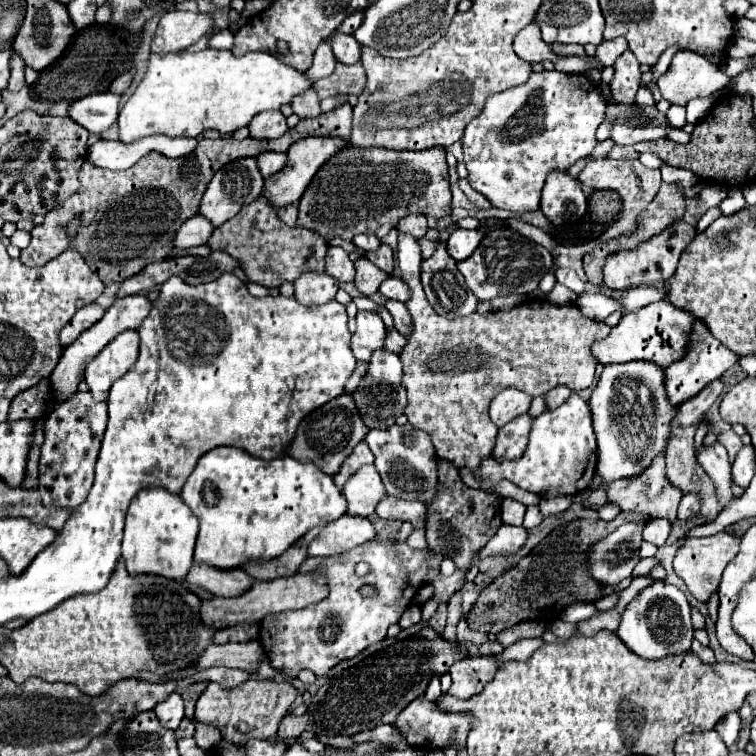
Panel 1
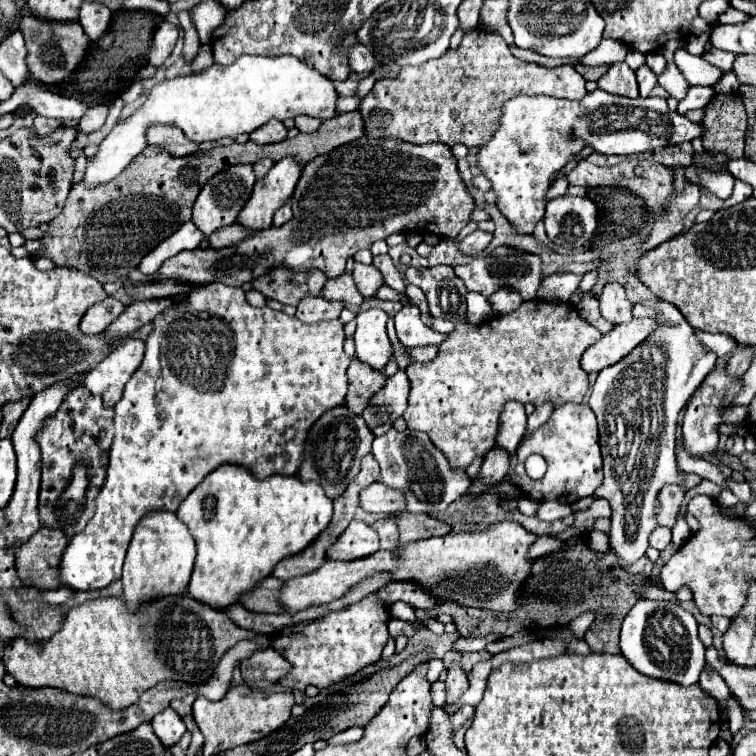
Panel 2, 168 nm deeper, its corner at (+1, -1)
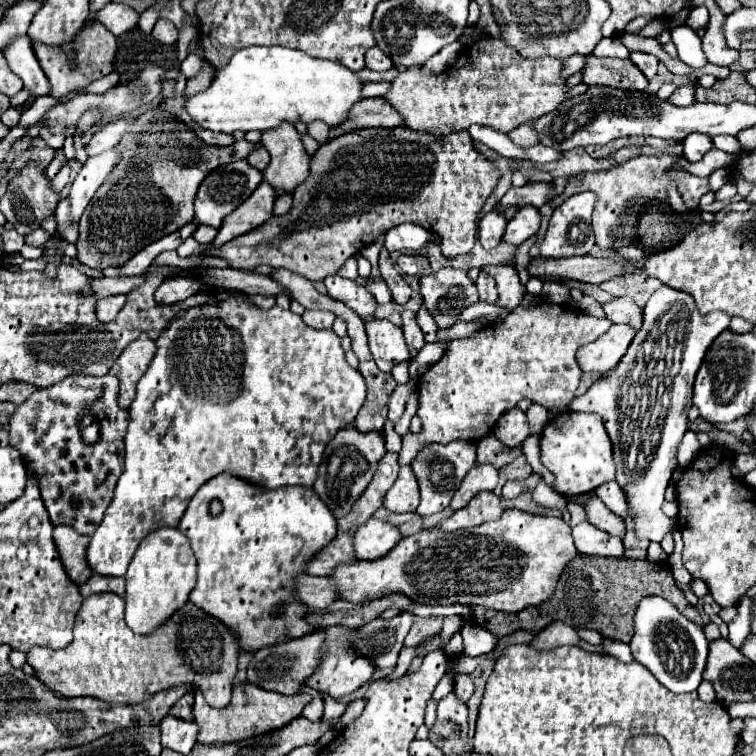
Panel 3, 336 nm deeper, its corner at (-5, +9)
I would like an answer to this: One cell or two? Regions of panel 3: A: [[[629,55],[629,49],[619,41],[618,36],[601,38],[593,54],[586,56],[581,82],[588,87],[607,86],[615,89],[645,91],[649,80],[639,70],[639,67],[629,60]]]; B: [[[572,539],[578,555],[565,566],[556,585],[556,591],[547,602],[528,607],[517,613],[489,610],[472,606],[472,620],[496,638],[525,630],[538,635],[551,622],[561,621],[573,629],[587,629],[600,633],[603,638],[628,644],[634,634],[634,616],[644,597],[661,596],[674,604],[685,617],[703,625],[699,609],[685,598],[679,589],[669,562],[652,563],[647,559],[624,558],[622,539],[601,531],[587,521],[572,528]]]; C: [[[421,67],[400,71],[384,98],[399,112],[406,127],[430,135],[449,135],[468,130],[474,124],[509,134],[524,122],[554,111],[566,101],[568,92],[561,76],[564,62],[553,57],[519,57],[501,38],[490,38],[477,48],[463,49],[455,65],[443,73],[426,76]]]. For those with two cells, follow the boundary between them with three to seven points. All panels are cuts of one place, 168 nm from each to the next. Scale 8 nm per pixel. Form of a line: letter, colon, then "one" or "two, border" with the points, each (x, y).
A: two, border (592, 55), (610, 57), (628, 58)
B: two, border (578, 554), (601, 556), (623, 558)
C: one

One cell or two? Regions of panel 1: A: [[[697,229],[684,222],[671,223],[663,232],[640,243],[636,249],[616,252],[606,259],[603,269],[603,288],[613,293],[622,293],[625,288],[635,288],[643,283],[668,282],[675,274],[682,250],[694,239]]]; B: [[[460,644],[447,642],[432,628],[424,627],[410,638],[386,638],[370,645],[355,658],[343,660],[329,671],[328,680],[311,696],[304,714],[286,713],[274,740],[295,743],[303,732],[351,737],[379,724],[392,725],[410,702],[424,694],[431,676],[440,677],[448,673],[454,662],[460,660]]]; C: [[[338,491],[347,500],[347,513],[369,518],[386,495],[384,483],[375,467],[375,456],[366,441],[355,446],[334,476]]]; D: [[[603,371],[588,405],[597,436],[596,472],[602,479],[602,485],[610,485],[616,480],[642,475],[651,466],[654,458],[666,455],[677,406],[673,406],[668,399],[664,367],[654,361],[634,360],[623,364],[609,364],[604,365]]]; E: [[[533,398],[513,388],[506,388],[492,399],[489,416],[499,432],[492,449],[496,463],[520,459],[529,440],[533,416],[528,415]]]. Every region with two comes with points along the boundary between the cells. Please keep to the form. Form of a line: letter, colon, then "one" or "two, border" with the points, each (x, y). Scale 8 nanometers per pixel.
A: one
B: one
C: two, border (374, 465), (362, 465), (343, 485), (343, 492)
D: one
E: two, border (527, 413), (515, 417), (498, 428)

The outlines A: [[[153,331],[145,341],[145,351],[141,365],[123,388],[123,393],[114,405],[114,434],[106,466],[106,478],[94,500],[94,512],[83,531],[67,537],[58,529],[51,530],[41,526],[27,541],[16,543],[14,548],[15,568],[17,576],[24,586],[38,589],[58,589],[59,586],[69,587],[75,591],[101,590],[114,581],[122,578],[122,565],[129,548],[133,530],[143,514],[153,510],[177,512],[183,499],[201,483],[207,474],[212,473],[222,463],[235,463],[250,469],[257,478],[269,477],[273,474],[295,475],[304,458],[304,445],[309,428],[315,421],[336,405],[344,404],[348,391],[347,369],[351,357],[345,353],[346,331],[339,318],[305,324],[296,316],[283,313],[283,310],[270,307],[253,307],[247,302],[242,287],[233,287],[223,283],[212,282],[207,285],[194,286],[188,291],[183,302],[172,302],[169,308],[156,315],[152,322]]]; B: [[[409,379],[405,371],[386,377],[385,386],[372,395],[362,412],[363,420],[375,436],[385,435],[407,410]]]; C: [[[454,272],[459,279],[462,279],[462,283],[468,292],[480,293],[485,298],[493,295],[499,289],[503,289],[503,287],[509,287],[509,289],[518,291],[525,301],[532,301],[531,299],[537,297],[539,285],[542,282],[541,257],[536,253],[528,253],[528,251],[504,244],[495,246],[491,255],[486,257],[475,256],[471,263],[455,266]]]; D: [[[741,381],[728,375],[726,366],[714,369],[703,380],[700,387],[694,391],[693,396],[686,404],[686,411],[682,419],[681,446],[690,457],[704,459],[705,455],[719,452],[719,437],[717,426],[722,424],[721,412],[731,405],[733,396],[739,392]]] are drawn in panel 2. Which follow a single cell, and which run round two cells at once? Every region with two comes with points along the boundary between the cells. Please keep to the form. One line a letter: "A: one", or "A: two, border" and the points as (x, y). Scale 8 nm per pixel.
A: two, border (70, 538), (60, 554), (56, 567), (56, 577), (60, 585)
B: one
C: one
D: one

